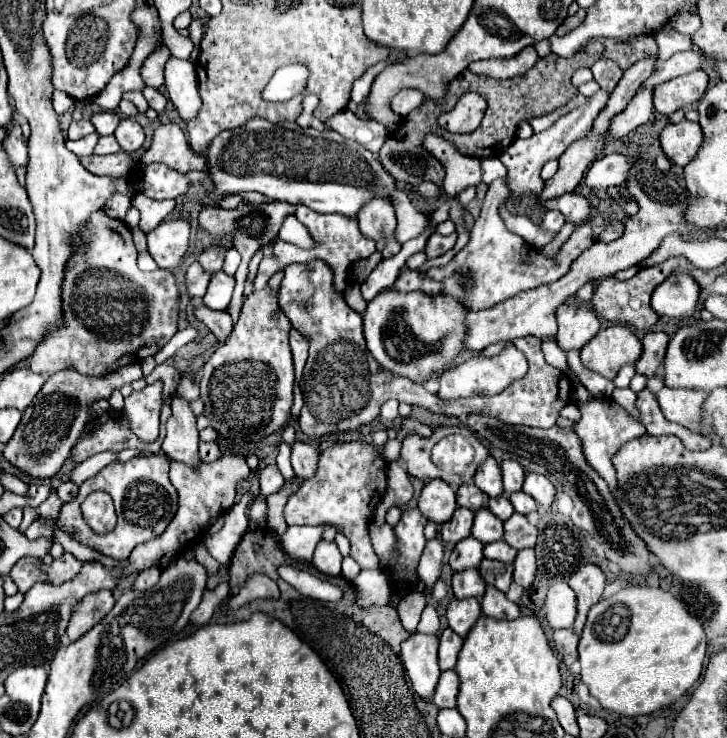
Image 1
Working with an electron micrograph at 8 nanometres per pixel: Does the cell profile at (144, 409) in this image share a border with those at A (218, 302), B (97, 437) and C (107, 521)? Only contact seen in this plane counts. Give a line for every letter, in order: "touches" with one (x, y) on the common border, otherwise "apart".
A: apart
B: touches (141, 439)
C: apart

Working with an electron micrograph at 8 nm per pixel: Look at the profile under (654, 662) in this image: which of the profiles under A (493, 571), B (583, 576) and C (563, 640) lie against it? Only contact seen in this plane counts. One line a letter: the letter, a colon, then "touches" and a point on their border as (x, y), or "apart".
A: apart
B: touches (587, 615)
C: touches (577, 650)

